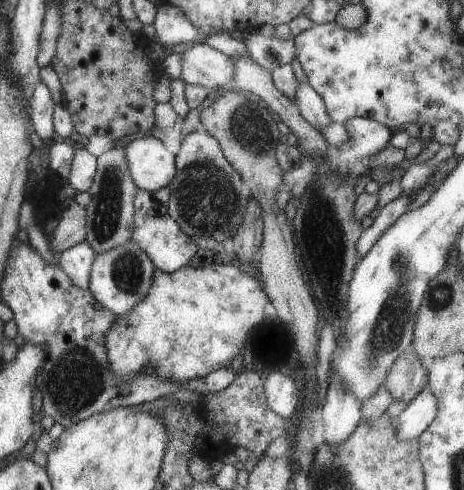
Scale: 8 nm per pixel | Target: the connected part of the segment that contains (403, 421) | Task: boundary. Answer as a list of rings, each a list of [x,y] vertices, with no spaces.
[[[424,387],[395,417],[396,439],[400,441],[417,439],[435,418],[437,409],[437,399],[427,387]]]

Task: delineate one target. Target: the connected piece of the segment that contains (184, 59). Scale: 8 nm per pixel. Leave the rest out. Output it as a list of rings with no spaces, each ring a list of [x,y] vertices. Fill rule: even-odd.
[[[205,43],[194,45],[180,54],[179,78],[185,85],[201,85],[210,91],[231,86],[234,75],[231,57]]]

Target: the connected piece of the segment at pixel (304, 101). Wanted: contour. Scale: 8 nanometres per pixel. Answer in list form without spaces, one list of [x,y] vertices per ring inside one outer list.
[[[298,83],[293,102],[298,106],[299,114],[314,129],[319,130],[332,122],[322,98],[309,85]]]

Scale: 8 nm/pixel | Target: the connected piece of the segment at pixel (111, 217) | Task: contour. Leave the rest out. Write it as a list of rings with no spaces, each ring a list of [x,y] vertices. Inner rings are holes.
[[[115,144],[96,156],[96,171],[91,186],[85,191],[90,197],[84,207],[86,214],[84,240],[95,255],[132,238],[134,213],[132,200],[137,189],[130,177],[123,148]]]

